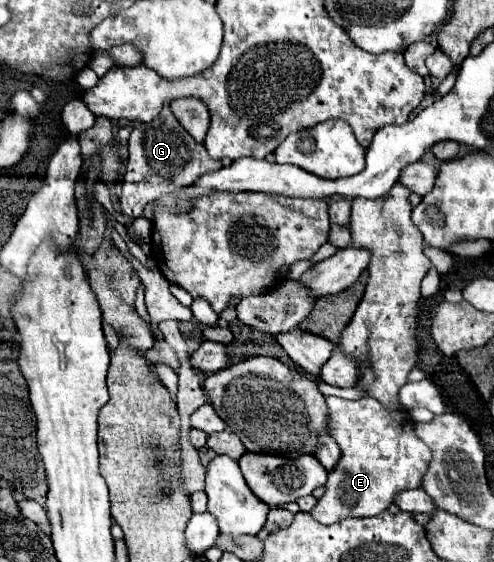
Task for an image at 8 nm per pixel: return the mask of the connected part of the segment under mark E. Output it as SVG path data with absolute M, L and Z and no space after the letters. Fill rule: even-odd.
M325 396L329 408L331 436L341 446L341 464L329 474L327 492L311 510L321 524L335 524L345 516L377 516L403 490L423 486L423 476L431 462L429 446L417 438L415 424L407 410L389 410L375 398L343 400Z

